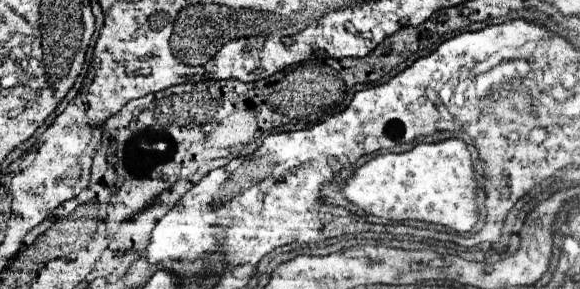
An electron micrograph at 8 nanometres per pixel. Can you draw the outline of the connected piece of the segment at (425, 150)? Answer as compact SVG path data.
M455 137L437 143L417 143L405 153L377 155L343 181L341 193L365 213L393 223L413 219L443 225L463 235L479 221L477 173L473 171L467 143Z

